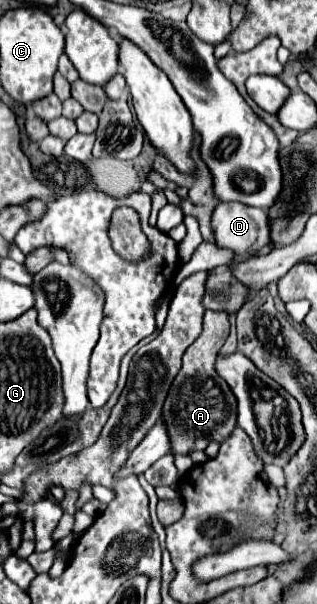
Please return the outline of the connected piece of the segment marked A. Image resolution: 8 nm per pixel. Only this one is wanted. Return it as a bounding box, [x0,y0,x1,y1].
[160,310,236,454]

